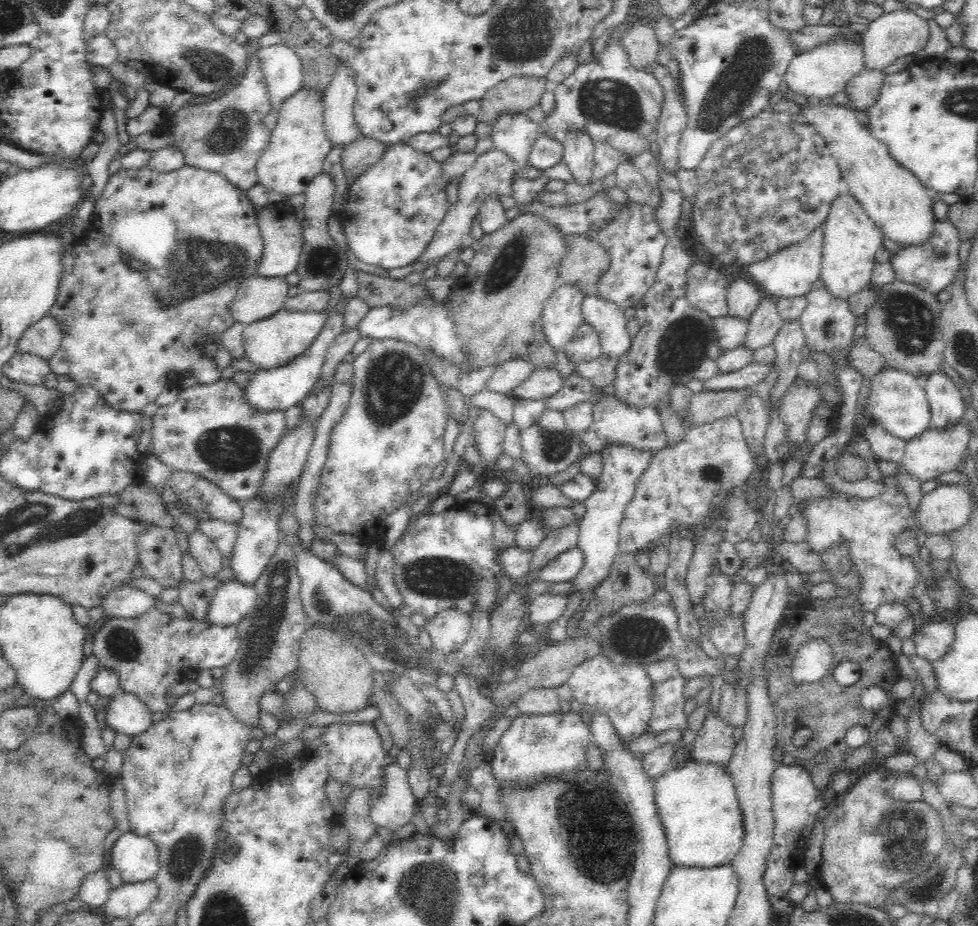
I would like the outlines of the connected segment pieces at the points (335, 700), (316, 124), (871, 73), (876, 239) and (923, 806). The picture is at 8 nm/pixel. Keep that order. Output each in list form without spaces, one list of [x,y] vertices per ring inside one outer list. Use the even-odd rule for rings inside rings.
[[[318,626],[307,629],[300,640],[296,678],[313,696],[318,709],[332,714],[348,714],[370,706],[374,692],[374,667],[364,653],[336,634]]]
[[[302,88],[286,98],[275,111],[278,124],[271,130],[269,143],[255,164],[257,184],[266,190],[292,196],[303,193],[306,185],[322,173],[324,158],[333,144],[324,132],[322,95]]]
[[[862,69],[852,80],[849,80],[844,87],[848,94],[848,100],[852,108],[867,111],[876,104],[881,84],[886,73],[880,70]]]
[[[850,191],[834,199],[821,227],[823,252],[820,278],[834,295],[847,299],[848,295],[866,288],[870,282],[873,266],[876,264],[875,252],[884,242],[882,229],[870,219],[870,215]]]
[[[873,771],[861,777],[844,796],[842,806],[834,808],[824,819],[825,840],[822,846],[821,863],[817,869],[818,879],[830,889],[834,901],[858,902],[887,910],[887,894],[892,887],[908,878],[914,878],[924,868],[928,868],[939,849],[946,844],[946,832],[940,813],[924,801],[898,803],[890,801],[883,790],[884,776]]]

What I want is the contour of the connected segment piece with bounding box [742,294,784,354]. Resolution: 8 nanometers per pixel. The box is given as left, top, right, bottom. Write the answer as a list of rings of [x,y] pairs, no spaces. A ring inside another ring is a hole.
[[[764,294],[756,311],[749,318],[748,330],[742,347],[753,354],[760,348],[772,346],[783,322],[784,319],[776,311],[774,298]]]

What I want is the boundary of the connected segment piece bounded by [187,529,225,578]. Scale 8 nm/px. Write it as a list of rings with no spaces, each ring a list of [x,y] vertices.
[[[197,529],[187,533],[187,540],[188,551],[198,561],[203,576],[214,578],[225,565],[210,537]]]

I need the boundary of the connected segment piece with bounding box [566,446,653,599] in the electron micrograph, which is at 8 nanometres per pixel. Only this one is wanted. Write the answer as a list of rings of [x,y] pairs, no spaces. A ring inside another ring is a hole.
[[[609,446],[602,452],[602,456],[602,476],[596,483],[594,492],[581,504],[586,509],[577,526],[577,547],[582,551],[583,563],[570,579],[572,586],[566,599],[572,594],[582,594],[583,597],[592,594],[596,586],[610,574],[614,558],[620,552],[619,528],[624,510],[634,498],[639,478],[650,465],[653,452],[638,452],[630,446]]]

